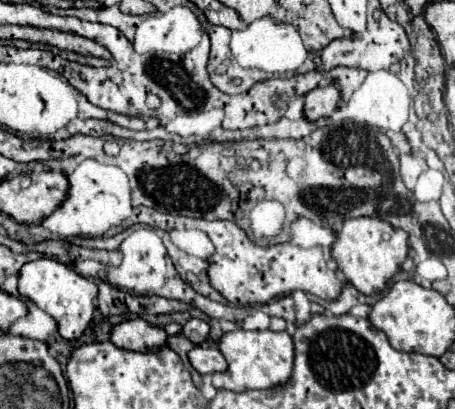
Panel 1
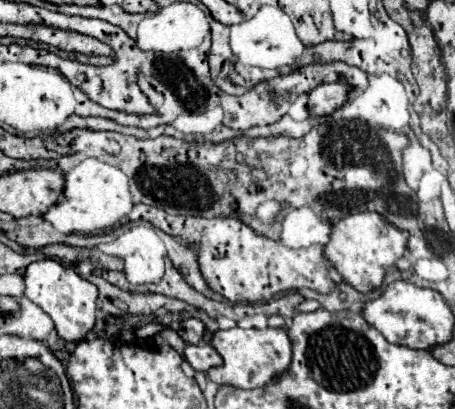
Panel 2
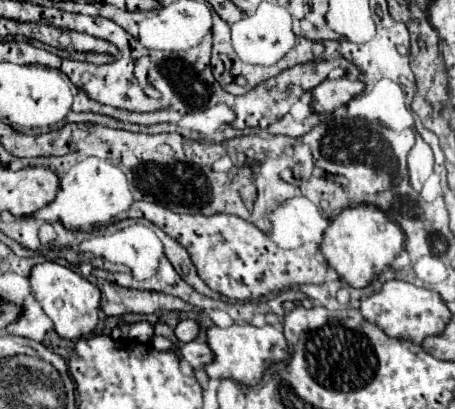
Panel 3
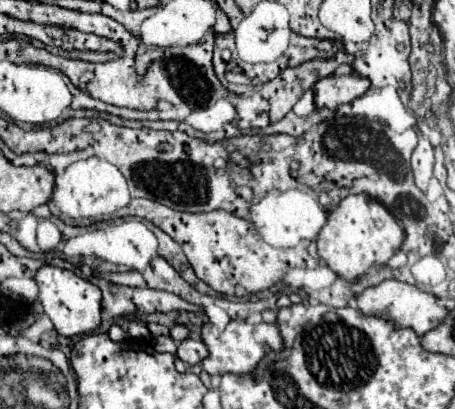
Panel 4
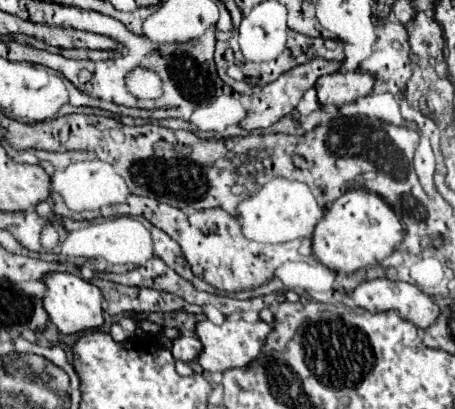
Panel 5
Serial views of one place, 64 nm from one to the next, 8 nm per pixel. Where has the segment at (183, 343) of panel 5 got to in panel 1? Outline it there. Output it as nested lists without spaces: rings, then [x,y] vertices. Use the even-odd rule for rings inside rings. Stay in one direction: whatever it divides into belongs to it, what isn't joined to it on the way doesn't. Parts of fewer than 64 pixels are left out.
[[[196,346],[188,352],[188,360],[192,368],[200,374],[212,374],[212,372],[222,372],[228,364],[222,356],[222,352],[216,346]]]

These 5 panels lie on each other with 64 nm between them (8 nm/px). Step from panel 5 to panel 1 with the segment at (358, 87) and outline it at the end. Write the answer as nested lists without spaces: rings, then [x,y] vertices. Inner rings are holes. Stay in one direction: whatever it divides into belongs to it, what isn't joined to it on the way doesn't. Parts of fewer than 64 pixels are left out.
[[[324,86],[324,88],[314,88],[312,92],[306,94],[306,104],[304,104],[304,114],[308,120],[318,120],[318,118],[324,118],[324,116],[330,116],[338,102],[340,102],[342,94],[336,86]]]

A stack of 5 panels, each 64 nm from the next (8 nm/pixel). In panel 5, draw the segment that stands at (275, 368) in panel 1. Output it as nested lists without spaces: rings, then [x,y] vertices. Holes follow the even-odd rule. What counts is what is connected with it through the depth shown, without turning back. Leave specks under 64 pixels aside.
[[[226,318],[224,324],[220,324],[220,326],[210,320],[202,320],[196,324],[196,336],[202,342],[202,352],[198,354],[198,362],[208,372],[218,372],[218,370],[224,372],[228,368],[248,366],[258,356],[270,330],[272,330],[272,324],[266,324],[262,320],[246,322],[242,318],[238,318],[238,320]]]

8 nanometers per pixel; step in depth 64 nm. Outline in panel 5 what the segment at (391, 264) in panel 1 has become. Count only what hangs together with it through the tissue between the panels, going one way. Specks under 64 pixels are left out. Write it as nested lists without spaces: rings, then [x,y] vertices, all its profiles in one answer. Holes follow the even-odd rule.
[[[350,188],[326,210],[312,232],[312,254],[334,272],[352,274],[364,266],[376,266],[390,256],[404,238],[404,228],[382,196],[366,188]]]

